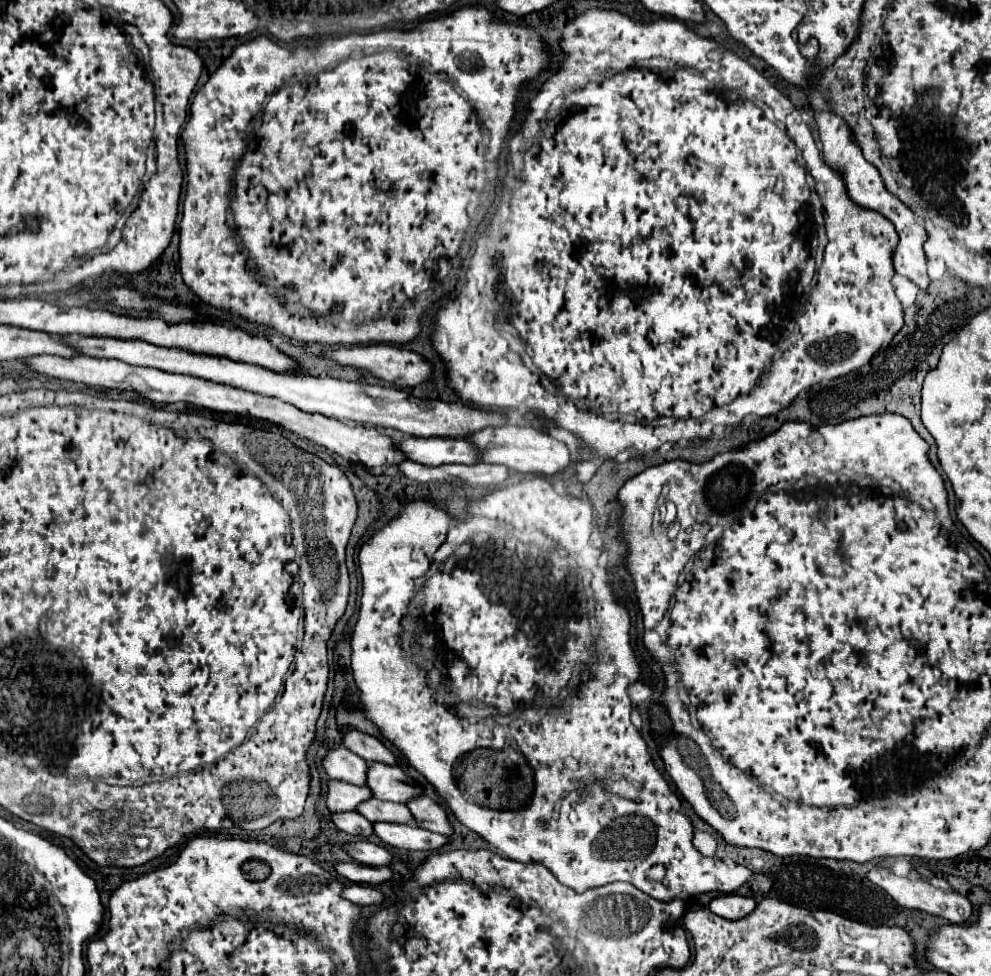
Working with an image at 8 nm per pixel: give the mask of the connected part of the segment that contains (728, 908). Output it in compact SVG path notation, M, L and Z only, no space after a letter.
M723 894L711 900L709 910L727 920L741 920L741 918L747 918L755 910L755 900L737 896L737 894Z

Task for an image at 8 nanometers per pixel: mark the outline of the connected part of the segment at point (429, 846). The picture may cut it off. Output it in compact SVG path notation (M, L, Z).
M373 824L375 834L389 846L403 848L403 850L441 850L449 838L429 832L425 828L419 828L417 824Z

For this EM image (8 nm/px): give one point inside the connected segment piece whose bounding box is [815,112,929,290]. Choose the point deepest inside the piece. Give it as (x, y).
(862, 181)

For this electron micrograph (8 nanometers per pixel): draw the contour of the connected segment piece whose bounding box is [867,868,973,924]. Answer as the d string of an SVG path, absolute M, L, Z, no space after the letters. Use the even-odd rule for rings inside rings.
M873 868L873 870L867 874L867 878L869 878L873 884L877 884L879 888L883 888L883 890L885 890L899 906L903 906L903 908L921 910L921 912L927 912L927 914L935 914L935 916L945 918L945 920L951 922L951 924L965 924L965 922L971 918L971 910L973 910L971 902L969 902L965 896L957 894L957 892L943 892L943 890L931 886L931 884L925 882L925 880L899 878L899 876L895 876L891 870L885 870L885 868Z

